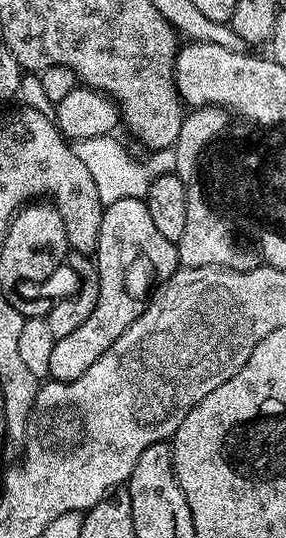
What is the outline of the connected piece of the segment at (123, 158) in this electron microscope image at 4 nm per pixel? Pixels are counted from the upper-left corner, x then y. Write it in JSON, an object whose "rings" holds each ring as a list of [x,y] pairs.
{"rings":[[[113,134],[101,135],[73,144],[76,157],[80,157],[80,162],[92,176],[92,181],[96,185],[96,193],[100,193],[102,204],[115,203],[125,199],[145,199],[156,176],[171,174],[176,169],[176,153],[173,147],[165,147],[153,152],[147,163],[141,163],[136,156],[129,155],[114,138]]]}

